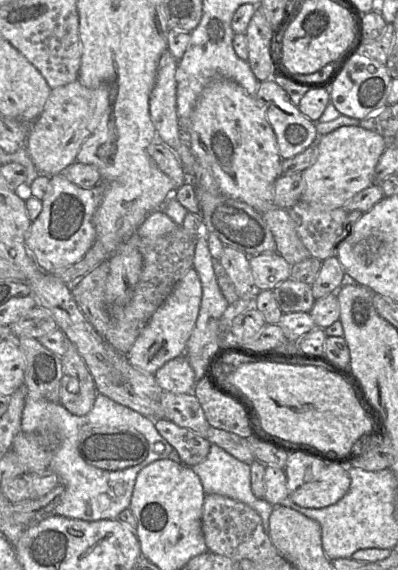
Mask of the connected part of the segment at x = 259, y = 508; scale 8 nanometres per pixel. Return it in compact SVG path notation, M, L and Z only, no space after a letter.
M211 445L209 454L202 463L187 467L198 475L206 494L221 495L246 504L259 515L264 530L268 531L274 507L264 499L256 497L252 492L250 464L238 460L216 445Z

